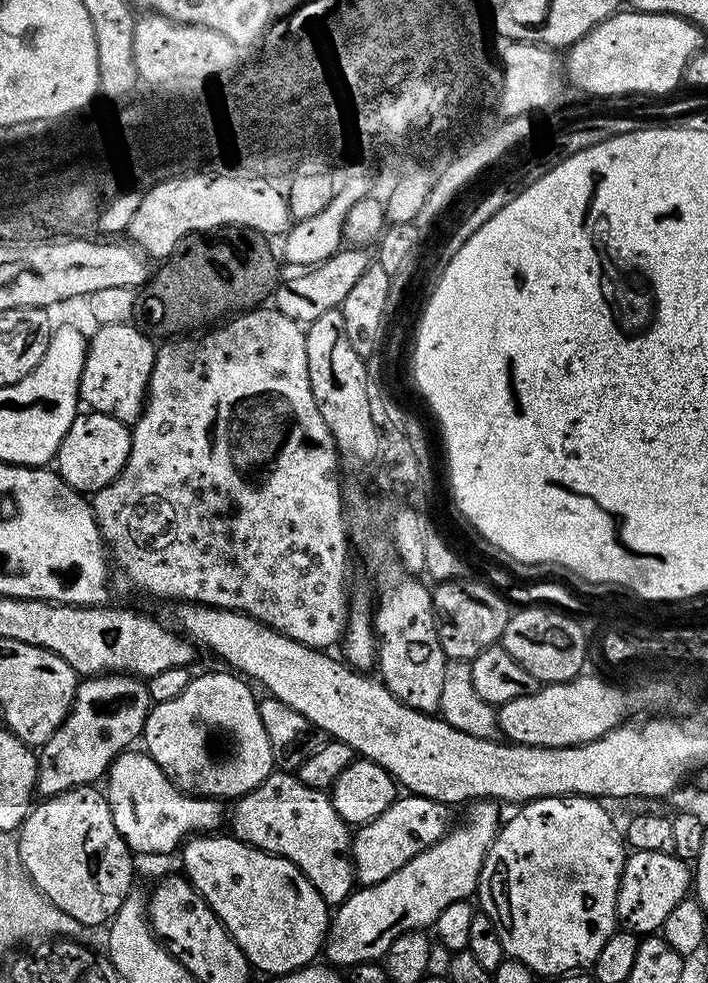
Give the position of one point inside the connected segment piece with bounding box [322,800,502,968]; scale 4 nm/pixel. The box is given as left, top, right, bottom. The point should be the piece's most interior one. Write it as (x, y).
(360, 931)

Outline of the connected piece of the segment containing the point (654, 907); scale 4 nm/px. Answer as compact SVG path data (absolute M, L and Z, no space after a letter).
M650 850L633 851L624 861L622 878L618 886L616 919L621 929L637 934L656 934L663 929L666 914L689 895L692 887L692 869L689 861L679 860L675 854L654 854Z

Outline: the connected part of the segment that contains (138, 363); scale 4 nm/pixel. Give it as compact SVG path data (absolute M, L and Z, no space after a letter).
M135 323L101 324L91 333L86 362L82 366L80 399L93 412L110 414L133 425L144 411L148 383L154 370L157 345Z

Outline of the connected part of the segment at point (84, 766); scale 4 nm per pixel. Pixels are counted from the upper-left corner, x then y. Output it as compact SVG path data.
M105 673L83 679L62 726L39 747L35 793L42 798L57 796L66 789L85 787L101 779L114 759L143 735L151 705L147 683L139 677Z

